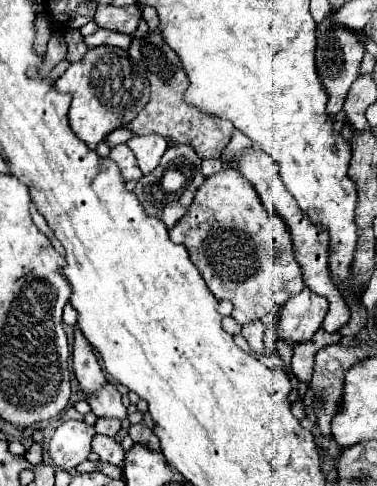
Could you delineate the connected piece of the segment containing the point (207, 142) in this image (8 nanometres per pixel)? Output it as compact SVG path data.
M155 29L141 39L133 37L129 55L147 73L149 83L151 83L151 97L149 97L149 103L141 109L141 113L133 121L129 121L125 127L135 135L157 133L157 135L169 137L177 143L187 143L197 151L197 155L201 155L201 159L219 159L219 155L225 149L225 145L229 143L235 127L231 121L203 113L195 105L189 105L183 101L183 93L189 87L189 77L181 65L181 59L177 57L177 53L163 41L161 31Z

